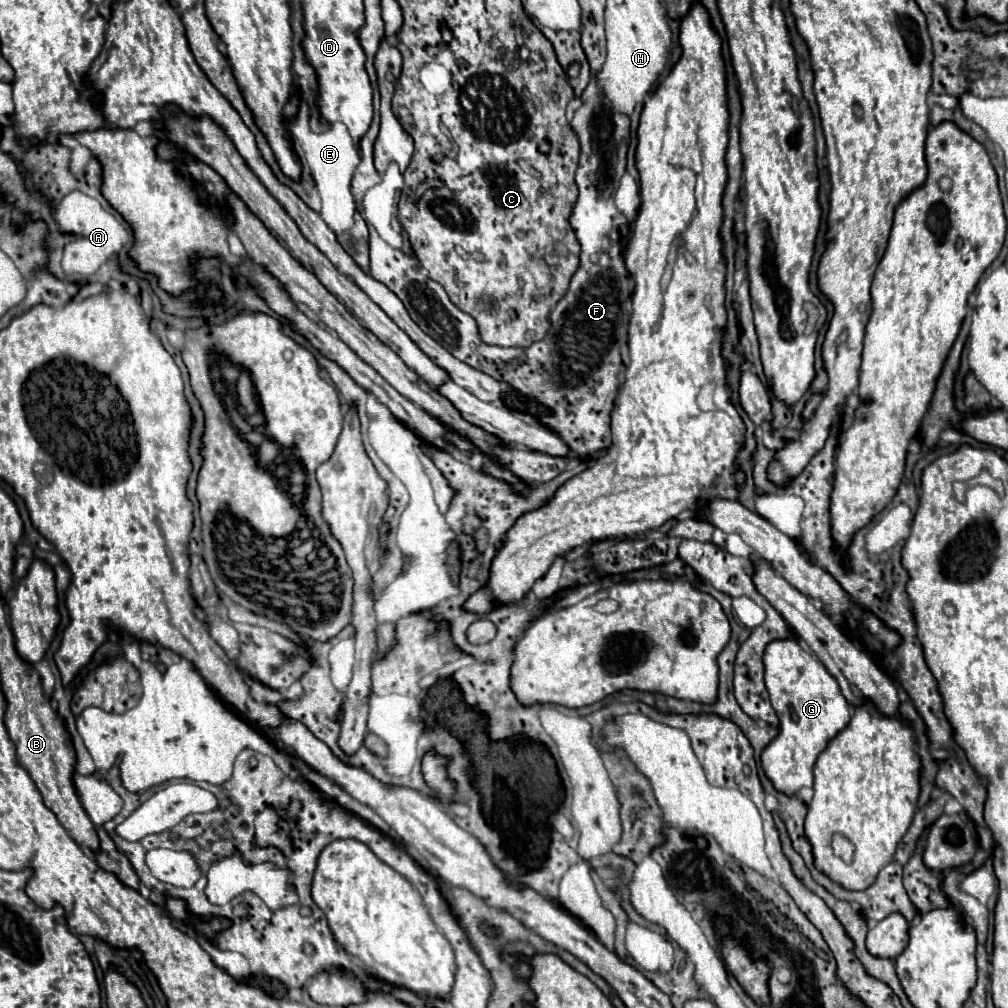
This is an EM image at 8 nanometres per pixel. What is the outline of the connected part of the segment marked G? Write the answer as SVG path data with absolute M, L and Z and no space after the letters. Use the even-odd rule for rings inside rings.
M772 640L764 652L764 668L770 702L780 718L780 734L762 752L762 766L776 790L798 794L802 786L812 786L812 768L828 740L848 724L850 706L836 678L800 640Z

